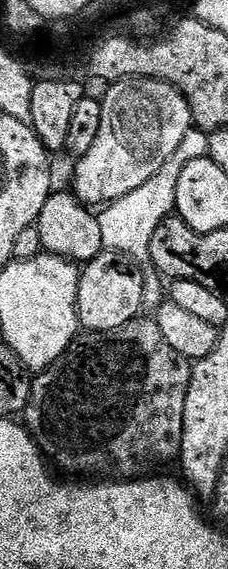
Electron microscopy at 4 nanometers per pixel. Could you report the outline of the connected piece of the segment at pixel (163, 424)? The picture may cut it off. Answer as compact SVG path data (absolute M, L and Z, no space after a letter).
M140 317L121 325L121 329L112 331L97 331L83 333L78 336L77 342L46 371L38 372L31 384L31 396L25 412L25 426L35 436L36 443L42 447L46 458L56 468L75 467L75 471L123 471L132 480L136 477L147 477L152 474L154 467L162 463L178 460L183 436L183 422L185 421L185 399L189 393L192 364L161 333L158 322L154 318Z

